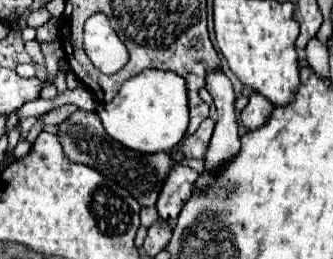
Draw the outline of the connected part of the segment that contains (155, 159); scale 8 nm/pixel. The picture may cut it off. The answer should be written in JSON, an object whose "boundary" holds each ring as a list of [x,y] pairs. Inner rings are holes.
{"boundary":[[[77,110],[65,122],[57,124],[57,138],[63,146],[63,154],[71,162],[81,162],[81,164],[95,168],[105,178],[109,178],[109,180],[117,182],[119,186],[123,186],[125,190],[129,190],[129,194],[141,206],[155,206],[161,186],[169,174],[169,168],[175,166],[175,162],[171,160],[169,154],[137,154],[135,150],[129,150],[129,148],[121,146],[119,142],[113,142],[113,138],[109,138],[109,134],[105,134],[97,112],[89,114],[85,110]]]}

